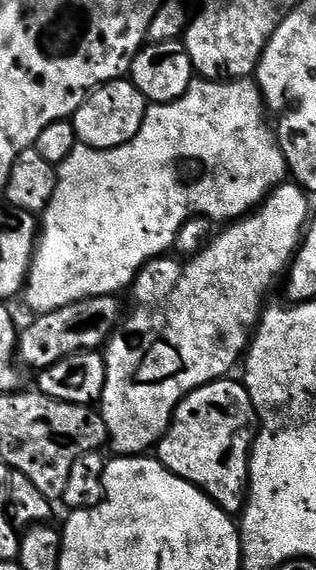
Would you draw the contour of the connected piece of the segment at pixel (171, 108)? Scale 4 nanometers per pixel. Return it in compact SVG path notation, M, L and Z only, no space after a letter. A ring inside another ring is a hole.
M196 80L191 83L187 94L181 96L172 102L161 102L158 104L148 105L147 115L133 140L121 144L117 148L108 150L94 150L88 146L79 144L73 153L63 162L58 163L57 188L53 192L53 200L49 200L47 209L41 215L41 225L39 227L39 237L35 244L35 255L31 257L31 270L27 273L27 285L21 291L21 298L27 301L27 306L36 315L48 314L57 308L65 308L65 304L80 302L86 298L96 298L106 294L118 295L119 290L123 290L132 285L140 270L148 262L155 258L164 257L167 250L175 242L175 237L183 230L187 218L195 218L198 214L204 214L207 218L212 218L218 224L230 224L248 214L252 210L263 205L263 199L268 193L275 189L276 186L284 185L289 171L287 161L281 152L277 141L277 134L274 129L267 127L267 118L263 115L265 103L263 100L263 91L258 85L251 80ZM188 158L191 162L200 162L203 165L203 175L195 178L192 182L186 182L179 175L179 162Z

